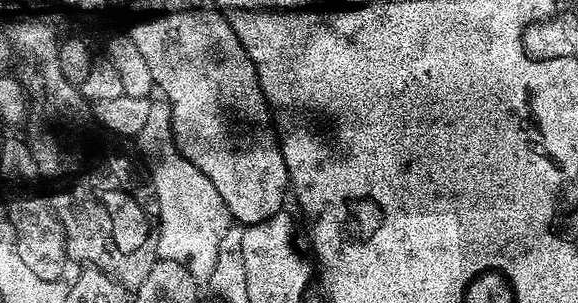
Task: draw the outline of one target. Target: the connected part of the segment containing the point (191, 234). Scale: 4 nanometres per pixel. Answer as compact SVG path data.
M164 98L154 99L151 103L151 111L147 113L147 122L143 130L135 138L135 144L141 147L145 160L149 163L149 176L153 179L151 192L157 196L157 212L155 208L155 220L157 218L157 253L162 260L179 262L190 272L197 282L208 281L209 276L215 270L215 258L221 249L221 242L230 235L231 217L223 198L219 198L219 190L211 183L211 178L203 174L203 170L196 168L187 158L183 158L173 145L173 123L171 122L171 106Z

